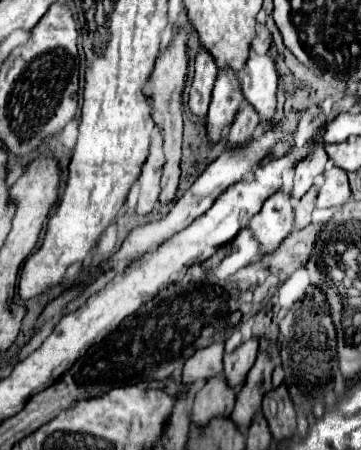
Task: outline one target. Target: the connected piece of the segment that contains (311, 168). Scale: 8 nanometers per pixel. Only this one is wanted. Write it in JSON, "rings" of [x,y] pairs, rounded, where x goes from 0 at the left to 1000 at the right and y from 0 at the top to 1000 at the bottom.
{"rings":[[[892,324],[892,329],[870,329],[870,338],[859,338],[859,347],[848,347],[848,356],[837,356],[837,364],[825,364],[820,391],[814,391],[809,440],[825,444],[825,440],[837,440],[853,427],[853,418],[898,382],[903,356],[909,356],[909,347],[903,347],[898,324]]]}

